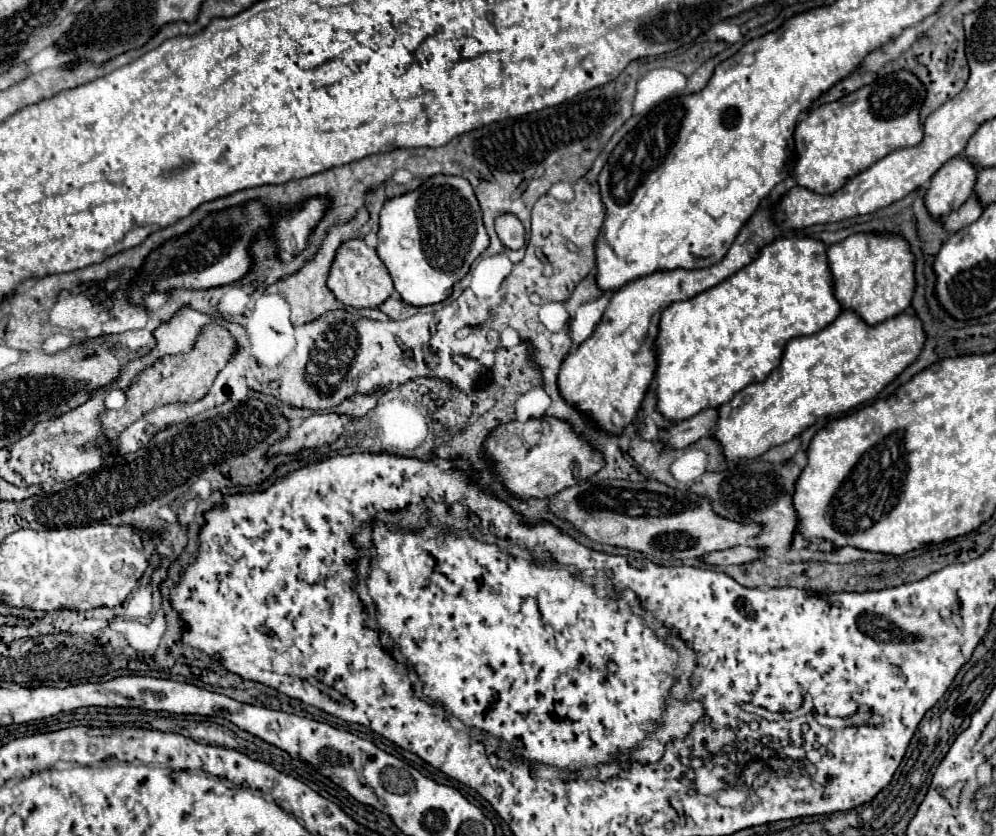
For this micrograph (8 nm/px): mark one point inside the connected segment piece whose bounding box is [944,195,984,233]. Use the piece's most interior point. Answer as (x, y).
(972, 209)

